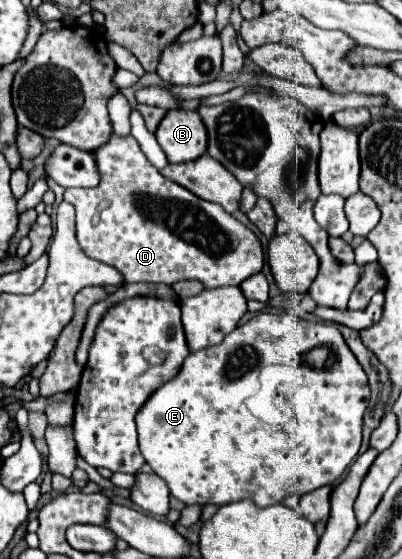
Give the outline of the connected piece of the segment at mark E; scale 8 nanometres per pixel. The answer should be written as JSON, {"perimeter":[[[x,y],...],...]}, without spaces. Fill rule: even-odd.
{"perimeter":[[[256,313],[248,323],[236,327],[230,335],[224,337],[222,343],[218,345],[210,345],[206,349],[200,349],[196,353],[190,353],[182,365],[182,369],[178,371],[178,375],[164,383],[160,389],[156,389],[152,393],[152,397],[148,397],[148,401],[138,409],[136,413],[136,427],[138,427],[138,443],[140,443],[140,451],[146,459],[146,463],[152,467],[152,471],[156,475],[160,475],[166,483],[170,493],[180,499],[186,505],[206,505],[206,503],[214,503],[214,505],[226,505],[226,503],[234,503],[234,501],[242,501],[242,499],[252,499],[256,505],[260,507],[268,507],[268,505],[276,505],[282,503],[284,497],[288,495],[304,495],[312,489],[318,489],[322,485],[334,483],[340,479],[340,475],[346,471],[346,467],[354,461],[354,457],[360,451],[360,443],[362,443],[362,423],[364,423],[364,413],[368,409],[368,401],[370,401],[370,389],[368,389],[368,377],[364,373],[364,369],[360,369],[360,363],[356,361],[354,353],[348,349],[344,337],[340,337],[340,331],[336,325],[330,323],[318,323],[318,321],[304,321],[292,313]],[[320,347],[320,367],[316,367],[316,363],[308,363],[308,355],[312,349]],[[268,365],[288,365],[294,367],[292,375],[288,375],[286,379],[282,379],[282,391],[272,391],[272,395],[264,395],[266,391],[262,389],[262,399],[252,399],[258,391],[260,391],[260,375],[262,369]]]}

